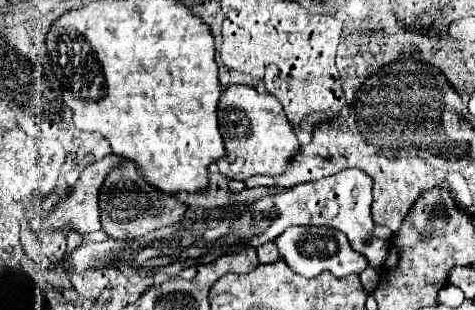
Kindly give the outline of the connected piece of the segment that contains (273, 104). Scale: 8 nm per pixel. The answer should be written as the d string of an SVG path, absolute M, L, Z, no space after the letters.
M230 86L220 96L218 122L226 146L226 156L220 158L218 170L228 180L236 180L238 174L268 174L278 176L288 170L290 160L300 152L298 138L288 122L280 102L268 92L258 92L250 86Z

